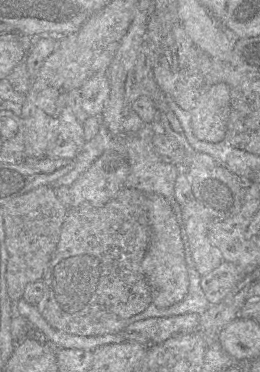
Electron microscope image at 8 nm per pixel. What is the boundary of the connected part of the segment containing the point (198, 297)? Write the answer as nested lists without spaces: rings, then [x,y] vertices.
[[[184,224],[182,240],[189,275],[189,286],[185,297],[181,301],[166,308],[160,308],[151,303],[143,312],[128,318],[127,325],[152,317],[171,317],[187,313],[201,315],[210,308],[211,304],[201,288],[201,275],[195,267]]]

